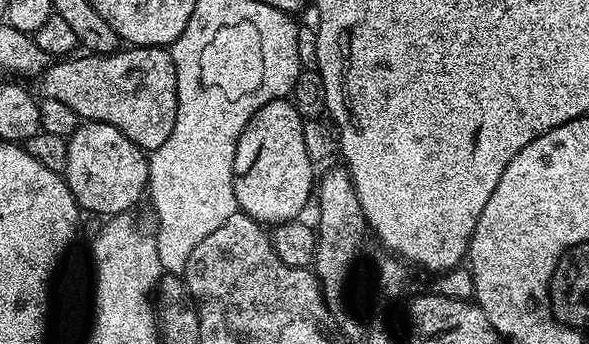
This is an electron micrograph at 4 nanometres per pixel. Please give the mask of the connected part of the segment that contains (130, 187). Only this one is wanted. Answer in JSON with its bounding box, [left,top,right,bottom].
[63,122,148,218]

